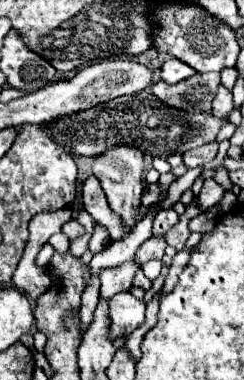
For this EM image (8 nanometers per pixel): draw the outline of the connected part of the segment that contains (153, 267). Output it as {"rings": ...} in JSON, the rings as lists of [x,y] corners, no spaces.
{"rings":[[[152,260],[152,262],[146,262],[144,266],[142,266],[142,270],[144,270],[144,274],[146,274],[146,278],[150,280],[150,282],[154,282],[158,276],[160,276],[160,270],[162,270],[162,262],[158,262],[158,260]]]}

